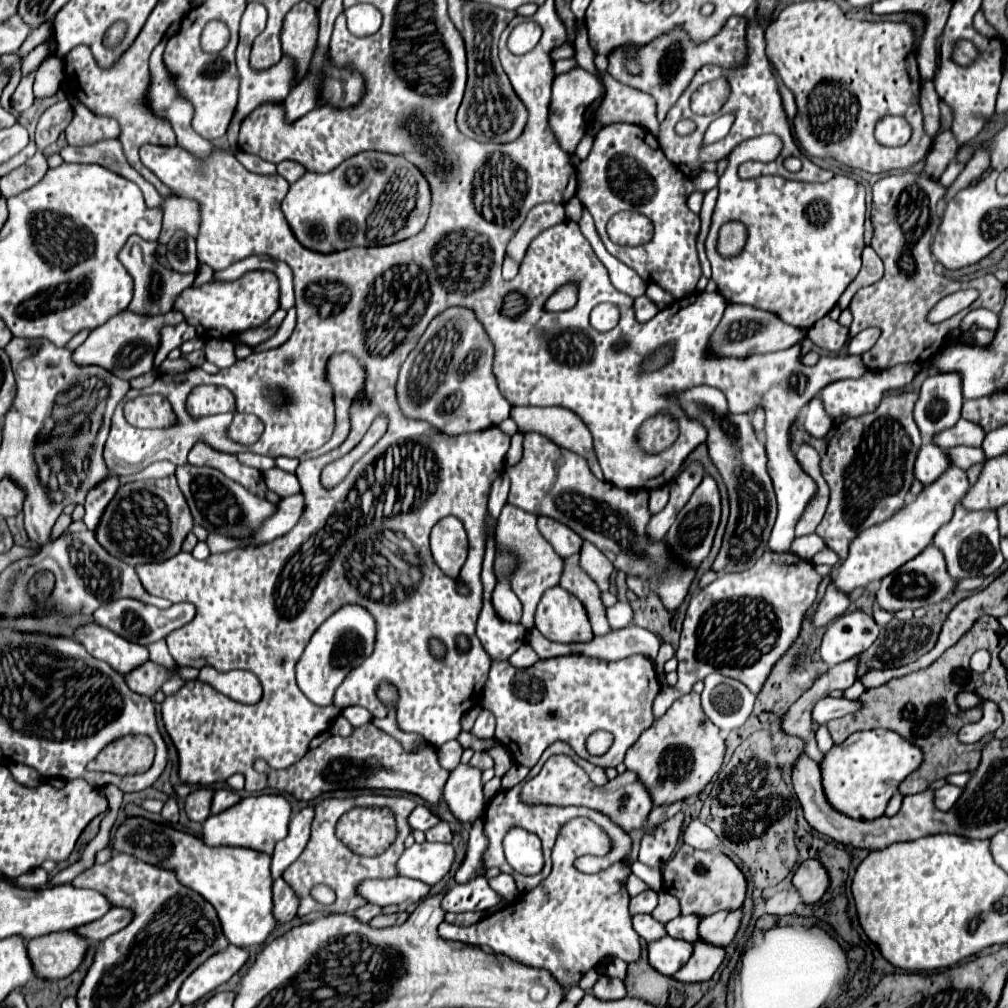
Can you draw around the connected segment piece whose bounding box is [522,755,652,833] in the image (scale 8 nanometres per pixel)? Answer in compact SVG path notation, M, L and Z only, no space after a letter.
M556 755L550 757L542 771L530 779L524 789L522 789L522 801L526 803L552 803L552 805L580 805L580 807L588 807L594 811L604 813L606 817L610 817L620 829L624 829L626 833L630 833L632 829L642 829L650 809L652 809L652 799L648 797L648 791L640 785L638 777L632 771L626 771L614 779L610 779L606 785L598 787L592 783L587 773L570 757L564 755Z

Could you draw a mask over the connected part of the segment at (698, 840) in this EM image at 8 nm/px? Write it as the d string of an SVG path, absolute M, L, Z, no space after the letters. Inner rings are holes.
M692 821L686 831L684 831L684 843L696 847L696 849L716 849L720 847L720 839L718 835L708 827L704 825L702 821Z

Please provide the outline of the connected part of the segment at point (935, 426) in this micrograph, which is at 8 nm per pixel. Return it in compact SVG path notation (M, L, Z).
M956 373L932 375L922 383L920 399L914 407L914 421L924 441L932 441L942 429L956 425L960 419L962 393Z

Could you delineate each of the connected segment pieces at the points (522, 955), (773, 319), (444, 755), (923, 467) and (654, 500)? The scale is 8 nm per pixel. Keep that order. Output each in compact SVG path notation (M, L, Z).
M578 817L576 821L564 825L560 831L560 837L552 849L552 873L548 879L544 879L538 887L532 891L526 891L520 895L520 899L508 903L500 911L490 913L488 917L480 919L478 923L470 927L460 927L460 925L450 925L446 921L440 923L440 937L442 939L452 939L452 941L462 941L468 945L478 945L478 947L490 947L494 953L504 953L516 961L522 961L532 967L548 969L566 989L574 987L586 971L602 965L608 957L618 957L626 963L634 963L642 957L642 945L640 937L632 927L632 917L628 913L628 901L630 895L626 895L626 879L632 873L628 863L614 863L608 869L586 875L580 873L574 867L574 861L582 855L606 855L610 851L610 841L608 837L590 821L584 817Z
M730 303L724 311L724 317L712 335L712 353L716 355L752 355L752 353L768 353L768 351L782 351L790 349L792 345L800 343L806 337L804 329L796 329L786 325L778 315L770 311L762 311L750 305L734 305Z
M452 739L452 741L446 741L444 745L438 747L438 763L442 769L448 769L448 771L454 771L460 763L460 755L462 755L462 745Z
M924 443L916 459L914 475L918 481L928 485L928 483L934 483L948 467L950 467L948 453L934 443Z
M668 485L652 489L652 495L650 495L650 511L652 513L658 513L660 509L664 509L664 505L668 503L668 493L670 493Z

